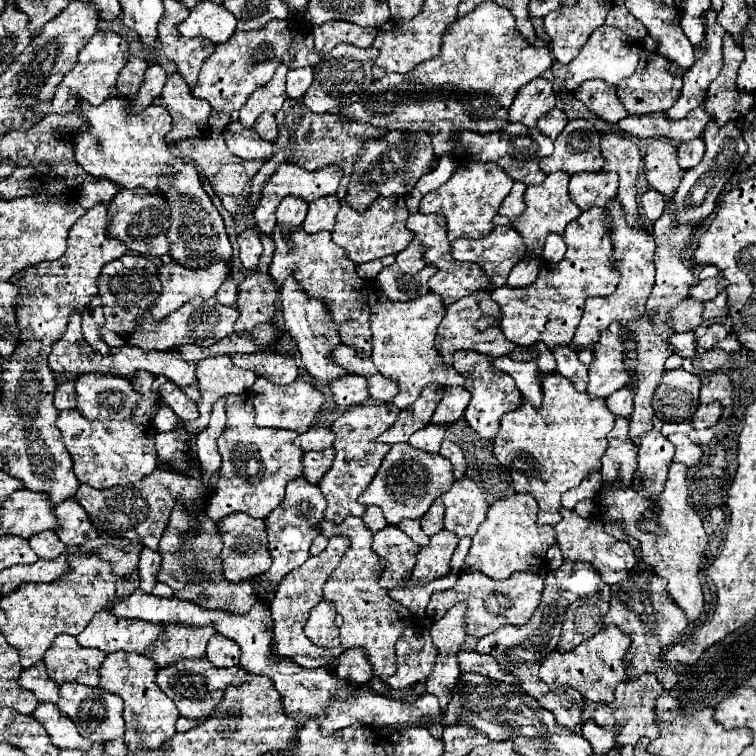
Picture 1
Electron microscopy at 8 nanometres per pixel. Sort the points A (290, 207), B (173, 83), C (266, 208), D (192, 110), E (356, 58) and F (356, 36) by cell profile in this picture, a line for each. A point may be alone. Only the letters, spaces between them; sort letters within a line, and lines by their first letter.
A
B D
C
E
F

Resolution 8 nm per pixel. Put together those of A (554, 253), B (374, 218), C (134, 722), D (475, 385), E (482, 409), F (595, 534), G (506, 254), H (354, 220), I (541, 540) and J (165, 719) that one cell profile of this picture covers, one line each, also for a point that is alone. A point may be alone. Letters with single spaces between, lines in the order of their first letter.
A
B H
C J
D E
F
G
I

